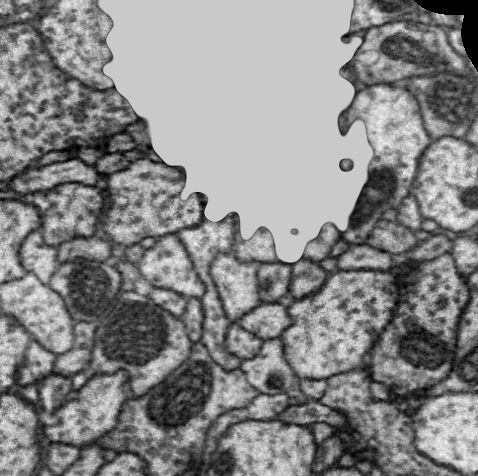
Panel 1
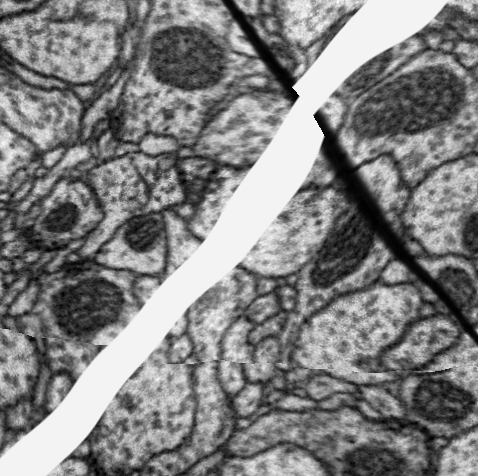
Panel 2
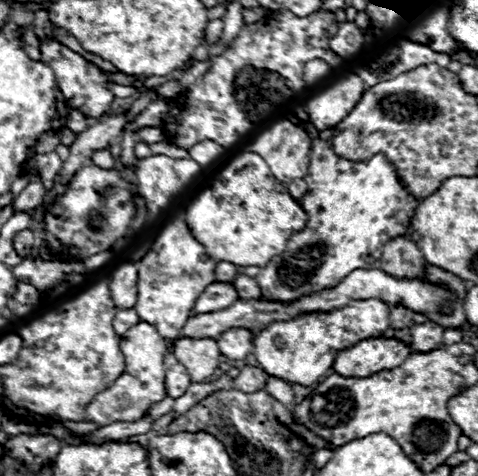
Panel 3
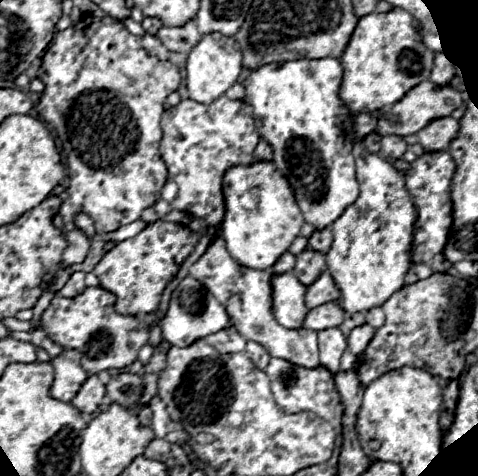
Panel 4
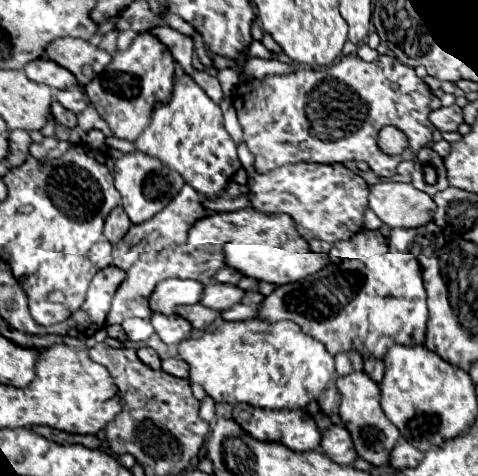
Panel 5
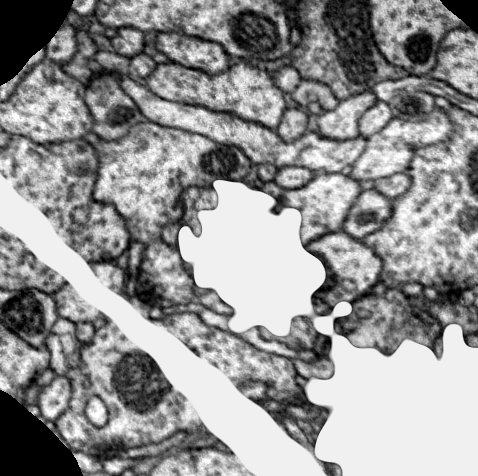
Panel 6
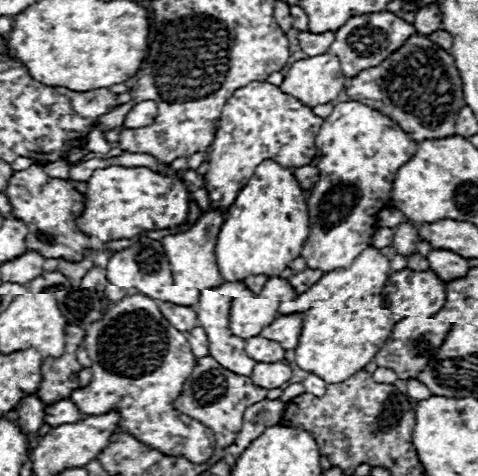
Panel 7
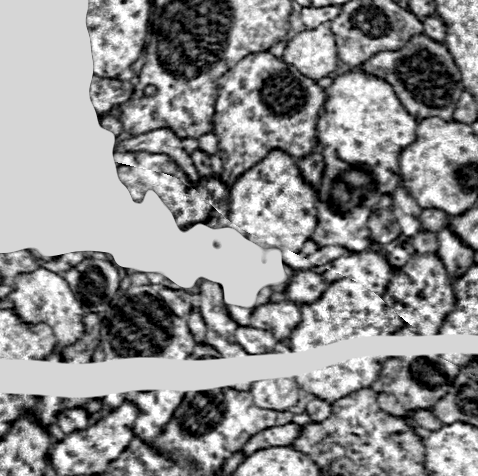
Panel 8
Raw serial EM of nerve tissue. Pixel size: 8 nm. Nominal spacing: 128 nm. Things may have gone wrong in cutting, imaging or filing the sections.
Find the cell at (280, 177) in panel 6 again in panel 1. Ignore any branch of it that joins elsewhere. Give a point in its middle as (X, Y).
(307, 275)

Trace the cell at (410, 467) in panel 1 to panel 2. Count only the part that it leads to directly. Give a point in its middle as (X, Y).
(365, 460)

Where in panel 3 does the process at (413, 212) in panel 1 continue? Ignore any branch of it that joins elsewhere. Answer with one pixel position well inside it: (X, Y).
(400, 317)

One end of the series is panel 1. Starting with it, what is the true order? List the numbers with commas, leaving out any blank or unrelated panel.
1, 8, 7, 4, 5, 2, 3, 6

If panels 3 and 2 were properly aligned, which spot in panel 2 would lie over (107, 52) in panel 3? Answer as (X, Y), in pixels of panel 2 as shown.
(49, 72)

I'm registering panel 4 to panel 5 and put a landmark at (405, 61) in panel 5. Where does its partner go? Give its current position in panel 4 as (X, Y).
(47, 46)

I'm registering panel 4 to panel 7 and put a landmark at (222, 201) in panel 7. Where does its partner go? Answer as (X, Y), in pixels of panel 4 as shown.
(213, 212)

